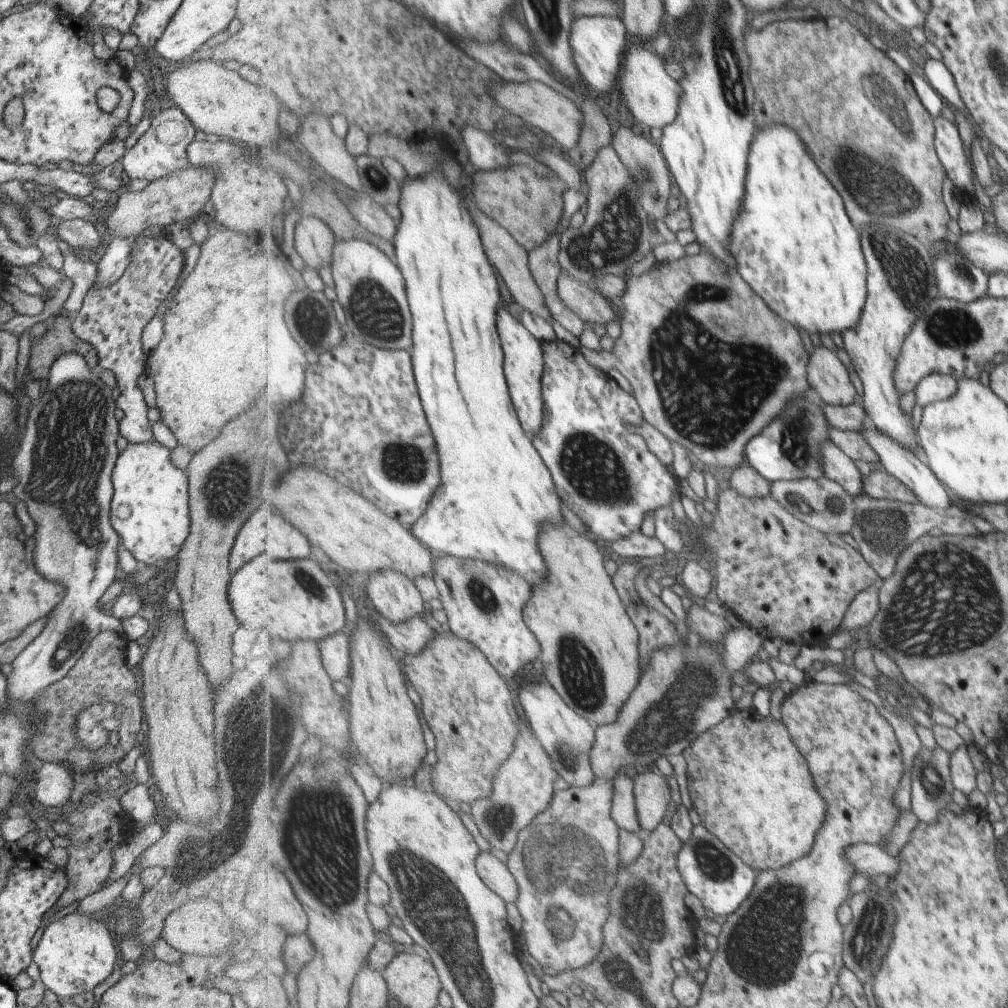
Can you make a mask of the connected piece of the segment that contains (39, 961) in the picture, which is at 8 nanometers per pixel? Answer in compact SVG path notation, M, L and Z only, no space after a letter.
M73 911L47 924L32 950L32 962L39 969L44 988L54 992L61 1001L68 1001L75 994L92 992L97 984L109 978L117 954L105 923L95 920L89 913Z

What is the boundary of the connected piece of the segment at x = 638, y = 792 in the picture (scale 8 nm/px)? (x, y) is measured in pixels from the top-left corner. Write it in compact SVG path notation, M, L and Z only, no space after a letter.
M653 768L643 770L633 778L633 794L635 794L635 812L641 828L653 832L663 822L667 809L673 808L667 780Z

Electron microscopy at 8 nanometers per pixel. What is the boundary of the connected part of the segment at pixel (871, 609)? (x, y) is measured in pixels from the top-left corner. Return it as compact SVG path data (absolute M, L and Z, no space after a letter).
M874 585L863 591L857 596L853 603L850 604L849 610L846 612L846 618L842 620L839 630L859 630L869 626L877 613L880 612L880 588L881 585Z

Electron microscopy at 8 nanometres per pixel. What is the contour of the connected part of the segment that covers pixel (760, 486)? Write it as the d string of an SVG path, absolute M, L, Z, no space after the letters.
M747 463L735 468L734 473L726 477L725 485L748 497L766 497L772 494L772 483Z

